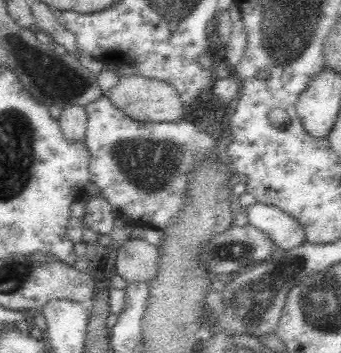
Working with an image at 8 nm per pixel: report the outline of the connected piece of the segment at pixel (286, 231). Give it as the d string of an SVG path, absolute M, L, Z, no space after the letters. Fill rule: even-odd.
M253 203L244 209L248 224L266 233L276 248L287 251L305 242L304 227L279 208Z

